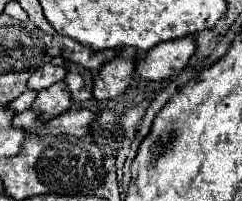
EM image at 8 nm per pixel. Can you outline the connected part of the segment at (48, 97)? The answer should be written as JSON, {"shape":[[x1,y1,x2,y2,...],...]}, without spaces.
{"shape":[[57,82,45,90,39,90,33,106,31,106,39,118,45,122,47,118,59,116,61,112,71,108,71,94,67,90,65,82]]}

